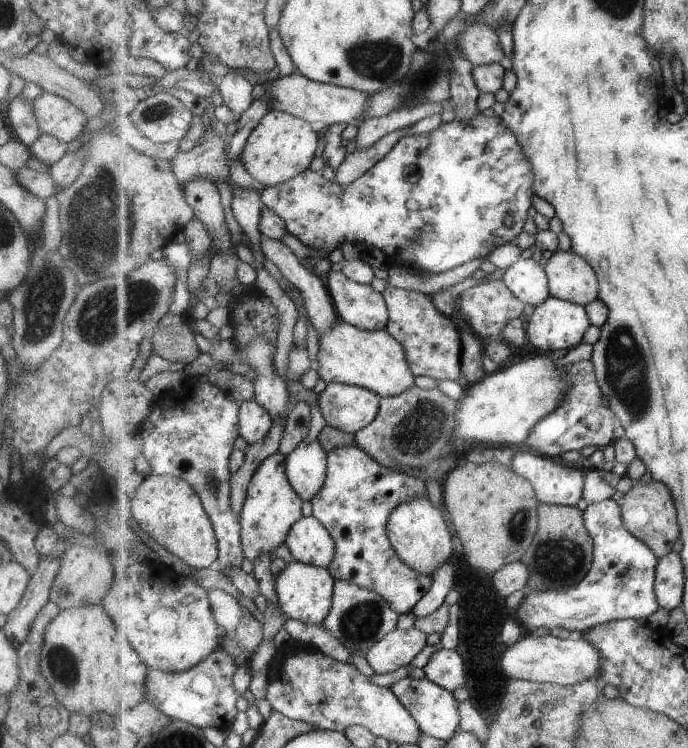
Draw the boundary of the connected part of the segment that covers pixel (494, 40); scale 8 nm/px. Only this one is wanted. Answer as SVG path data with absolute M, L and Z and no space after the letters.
M469 24L467 30L459 36L457 46L461 48L463 58L474 65L493 64L505 58L497 32L487 24Z

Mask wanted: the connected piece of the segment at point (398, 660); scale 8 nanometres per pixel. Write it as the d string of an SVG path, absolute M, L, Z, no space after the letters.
M415 627L393 630L369 650L366 660L377 674L395 672L413 662L413 658L427 646L427 636Z

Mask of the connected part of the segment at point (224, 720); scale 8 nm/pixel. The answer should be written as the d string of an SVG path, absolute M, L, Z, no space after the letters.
M219 648L197 667L184 672L164 672L149 667L145 678L145 701L174 720L181 720L198 728L214 728L223 732L232 727L237 714L239 692L235 688L235 674L239 670L235 656Z

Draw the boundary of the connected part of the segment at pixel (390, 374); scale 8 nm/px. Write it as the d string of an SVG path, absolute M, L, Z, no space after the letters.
M340 318L333 328L318 339L316 369L325 384L343 383L369 388L381 397L396 396L415 386L405 348L389 332L361 330Z

